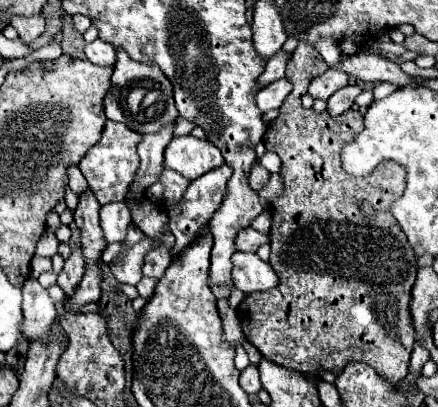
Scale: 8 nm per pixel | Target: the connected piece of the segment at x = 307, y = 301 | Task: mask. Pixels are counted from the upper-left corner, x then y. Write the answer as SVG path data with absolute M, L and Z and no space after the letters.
M300 40L286 68L286 78L294 88L280 106L280 116L264 134L264 146L282 160L280 176L284 180L284 194L272 200L270 226L270 266L280 282L268 292L248 294L236 312L244 338L274 364L320 378L324 370L340 374L348 362L364 362L390 384L398 384L408 374L414 346L408 304L418 270L416 254L390 210L390 204L398 200L406 188L406 170L400 164L390 162L370 176L356 180L340 168L340 148L364 130L364 116L358 110L330 116L328 112L302 108L300 96L306 94L310 80L326 70L328 66L314 46Z

